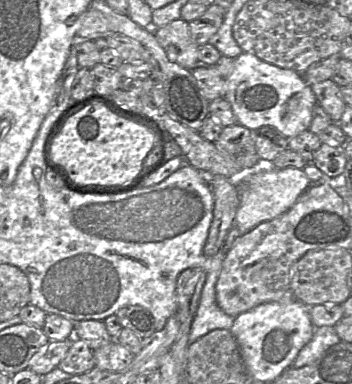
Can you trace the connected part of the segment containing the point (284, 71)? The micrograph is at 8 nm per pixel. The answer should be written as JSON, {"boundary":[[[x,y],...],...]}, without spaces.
{"boundary":[[[243,52],[234,59],[233,71],[226,81],[227,91],[224,98],[231,104],[238,124],[253,131],[270,126],[286,138],[297,136],[309,129],[317,98],[302,74]]]}

